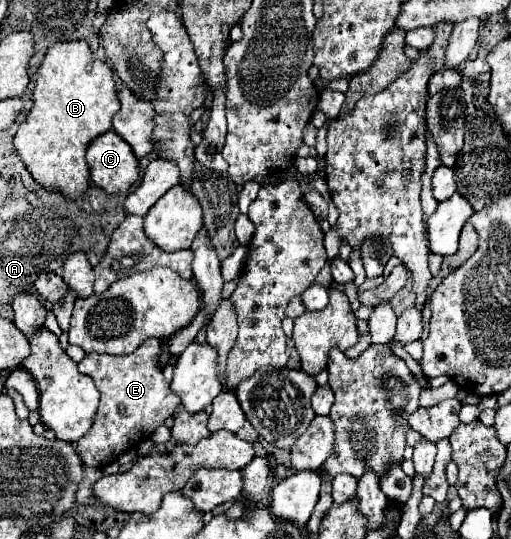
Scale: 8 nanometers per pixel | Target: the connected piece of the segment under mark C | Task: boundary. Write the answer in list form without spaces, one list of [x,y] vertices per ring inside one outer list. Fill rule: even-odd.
[[[114,131],[96,137],[86,159],[94,185],[106,193],[124,193],[138,179],[138,159],[132,147]]]

